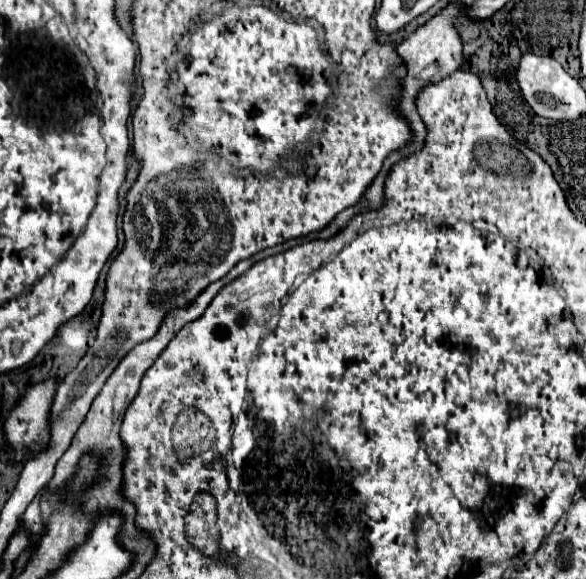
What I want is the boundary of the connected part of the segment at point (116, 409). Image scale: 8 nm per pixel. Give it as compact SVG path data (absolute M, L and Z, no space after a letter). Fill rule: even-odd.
M250 256L250 258L242 260L242 262L238 262L238 266L234 266L234 270L232 270L230 274L226 274L224 278L220 278L218 282L212 282L206 290L202 290L202 294L198 294L198 298L194 298L194 302L190 302L188 308L182 308L182 310L168 310L166 316L164 316L164 320L162 320L160 330L156 332L156 336L150 338L150 340L144 340L142 344L136 344L136 346L120 360L118 368L112 372L112 376L106 380L104 388L100 390L100 394L98 394L96 400L92 402L92 408L90 408L90 412L88 412L84 424L78 428L78 432L76 432L76 436L74 436L70 448L68 448L68 450L64 452L64 456L58 460L54 478L52 478L50 484L48 484L50 490L58 490L62 484L66 484L66 482L70 482L70 478L74 478L74 470L78 470L78 462L80 462L82 454L90 454L90 456L96 456L96 458L100 460L102 478L104 478L106 482L110 482L110 478L112 478L114 482L122 480L122 466L120 466L120 460L124 460L124 450L126 450L126 448L124 448L124 444L122 444L122 440L120 440L120 436L118 436L118 430L120 430L120 424L122 424L122 418L124 418L124 412L126 412L128 404L134 400L134 396L136 396L138 390L140 390L140 380L142 380L144 372L156 362L156 358L162 354L162 350L168 346L168 342L178 334L178 330L180 330L182 326L186 326L190 320L200 318L200 316L204 314L206 306L210 304L210 300L216 296L216 292L218 292L224 284L228 284L228 282L232 282L234 278L242 276L254 262L256 262L254 256Z

